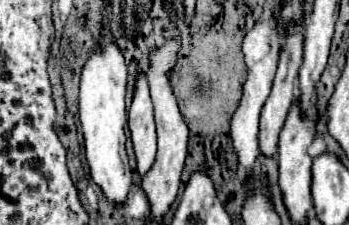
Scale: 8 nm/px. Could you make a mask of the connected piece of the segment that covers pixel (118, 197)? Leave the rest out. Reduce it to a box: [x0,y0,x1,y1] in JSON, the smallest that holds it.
[80,31,132,207]

